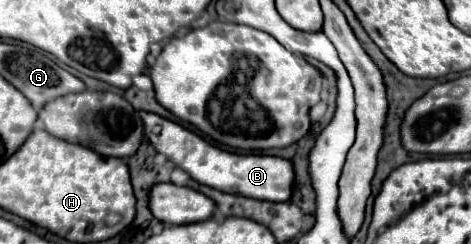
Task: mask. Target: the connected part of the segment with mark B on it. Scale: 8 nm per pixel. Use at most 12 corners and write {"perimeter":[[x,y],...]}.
{"perimeter":[[141,112],[157,152],[195,182],[289,200],[293,164],[233,154]]}

